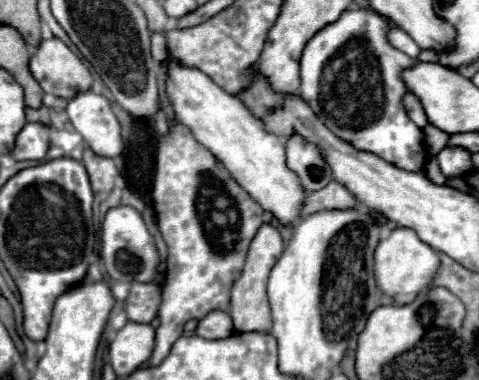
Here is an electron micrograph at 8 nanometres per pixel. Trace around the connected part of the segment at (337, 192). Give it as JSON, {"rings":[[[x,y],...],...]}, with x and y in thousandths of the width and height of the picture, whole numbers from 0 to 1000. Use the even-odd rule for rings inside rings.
{"rings":[[[693,474],[681,495],[651,505],[630,547],[630,568],[647,568],[672,553],[747,553],[752,532],[739,521],[739,511],[727,500],[722,516],[722,489],[710,479]]]}

